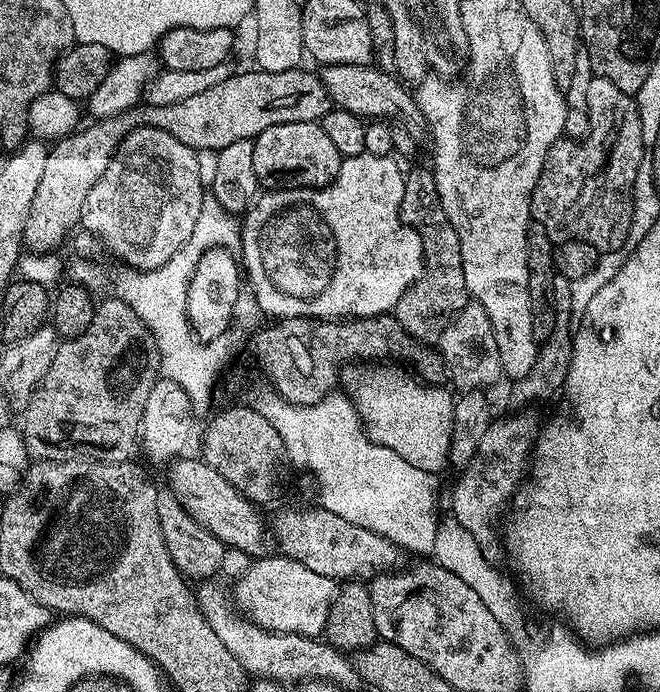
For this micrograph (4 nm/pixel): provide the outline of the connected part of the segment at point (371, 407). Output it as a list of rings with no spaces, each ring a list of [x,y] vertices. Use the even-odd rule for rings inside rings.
[[[390,366],[368,373],[356,386],[352,401],[365,423],[365,431],[378,445],[394,450],[412,466],[438,474],[447,469],[452,445],[455,397],[441,385],[429,385],[404,376]]]

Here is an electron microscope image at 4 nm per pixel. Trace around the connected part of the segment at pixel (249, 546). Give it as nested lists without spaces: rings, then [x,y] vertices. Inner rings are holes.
[[[177,458],[171,461],[172,469],[168,472],[171,491],[180,497],[184,509],[195,518],[210,534],[214,534],[229,549],[241,548],[252,552],[264,544],[264,520],[255,503],[244,493],[239,492],[218,470],[214,470],[203,460]]]

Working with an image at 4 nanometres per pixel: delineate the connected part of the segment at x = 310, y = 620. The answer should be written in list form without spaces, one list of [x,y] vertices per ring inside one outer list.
[[[275,554],[265,560],[256,560],[244,572],[236,592],[244,603],[244,612],[251,623],[259,628],[267,628],[272,632],[298,632],[302,636],[319,637],[328,627],[328,615],[332,609],[332,602],[336,599],[338,584],[333,577],[323,576],[310,566],[306,566],[297,560],[291,560],[289,556]]]

